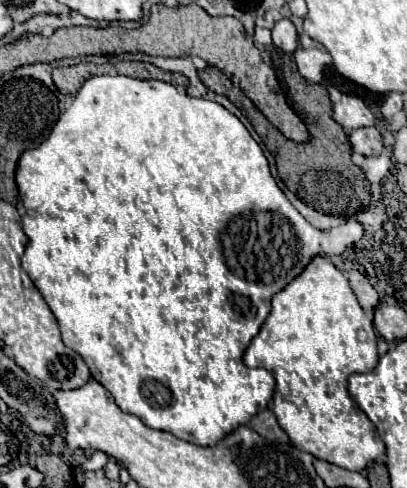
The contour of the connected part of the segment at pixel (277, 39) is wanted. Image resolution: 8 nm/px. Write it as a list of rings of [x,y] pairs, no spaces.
[[[282,18],[280,22],[276,22],[276,26],[272,28],[272,42],[274,46],[278,46],[284,52],[294,52],[298,48],[298,34],[296,28],[290,20]]]

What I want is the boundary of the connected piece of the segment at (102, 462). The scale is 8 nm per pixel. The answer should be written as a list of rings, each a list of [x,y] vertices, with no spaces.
[[[94,452],[92,456],[88,456],[82,464],[80,464],[80,468],[84,470],[84,472],[88,472],[88,470],[100,470],[100,468],[104,468],[106,466],[106,456],[102,454],[102,452]]]

